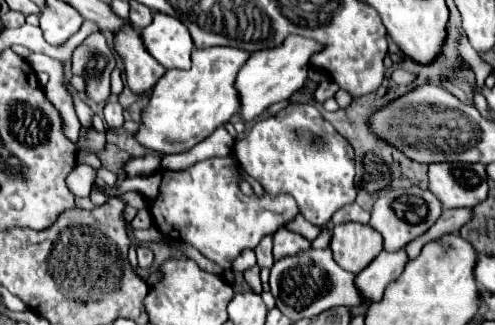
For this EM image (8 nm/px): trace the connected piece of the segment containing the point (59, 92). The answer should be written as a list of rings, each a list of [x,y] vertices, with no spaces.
[[[39,53],[29,55],[27,62],[33,70],[43,70],[49,75],[49,83],[45,87],[45,93],[65,121],[65,129],[63,129],[65,135],[71,141],[77,141],[77,137],[79,137],[77,133],[81,129],[81,123],[79,123],[75,107],[73,107],[73,97],[67,89],[67,79],[65,79],[65,73],[63,73],[63,65],[55,59],[51,59],[47,55],[39,55]]]

